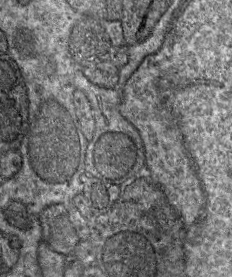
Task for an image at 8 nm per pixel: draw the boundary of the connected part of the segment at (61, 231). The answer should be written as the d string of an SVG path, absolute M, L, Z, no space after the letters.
M63 204L46 207L39 215L39 221L42 227L42 240L54 251L65 256L73 252L80 239Z

